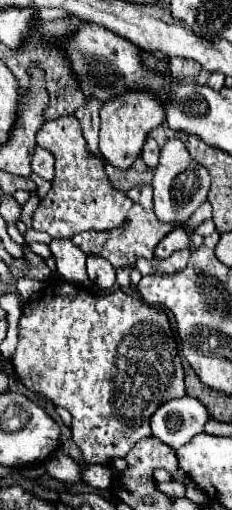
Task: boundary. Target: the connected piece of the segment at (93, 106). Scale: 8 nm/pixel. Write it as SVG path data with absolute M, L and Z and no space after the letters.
M87 99L85 105L79 107L77 113L73 113L79 121L81 121L81 127L83 127L83 135L85 135L85 141L89 145L89 151L93 155L101 155L99 153L99 147L97 147L97 131L99 131L99 107L101 103L97 99Z

